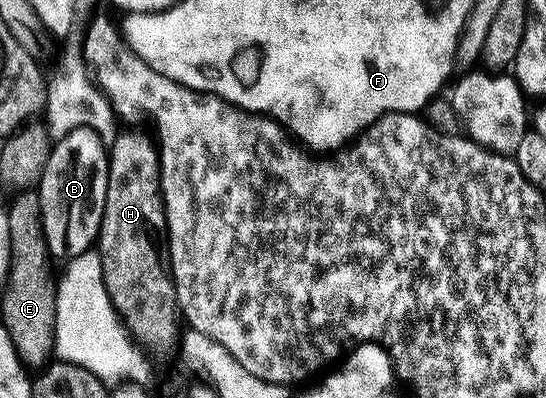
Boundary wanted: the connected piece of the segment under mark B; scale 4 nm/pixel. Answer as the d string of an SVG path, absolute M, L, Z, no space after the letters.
M87 127L70 129L53 144L38 186L44 242L53 258L63 259L82 255L97 244L106 207L110 158L109 150L100 142L95 130Z

